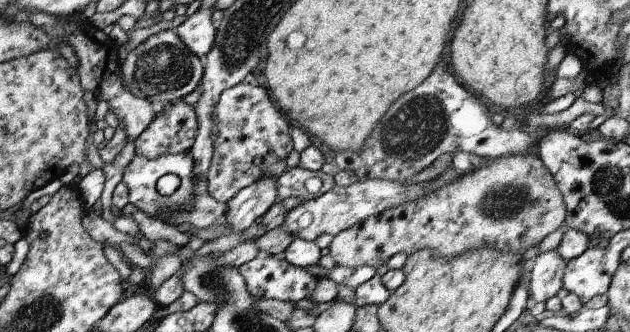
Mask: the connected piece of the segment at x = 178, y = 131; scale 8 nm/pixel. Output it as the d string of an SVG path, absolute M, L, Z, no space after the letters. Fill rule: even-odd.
M183 99L162 105L150 125L134 140L135 152L148 159L163 155L176 155L189 151L198 136L199 118L194 105L185 103Z

